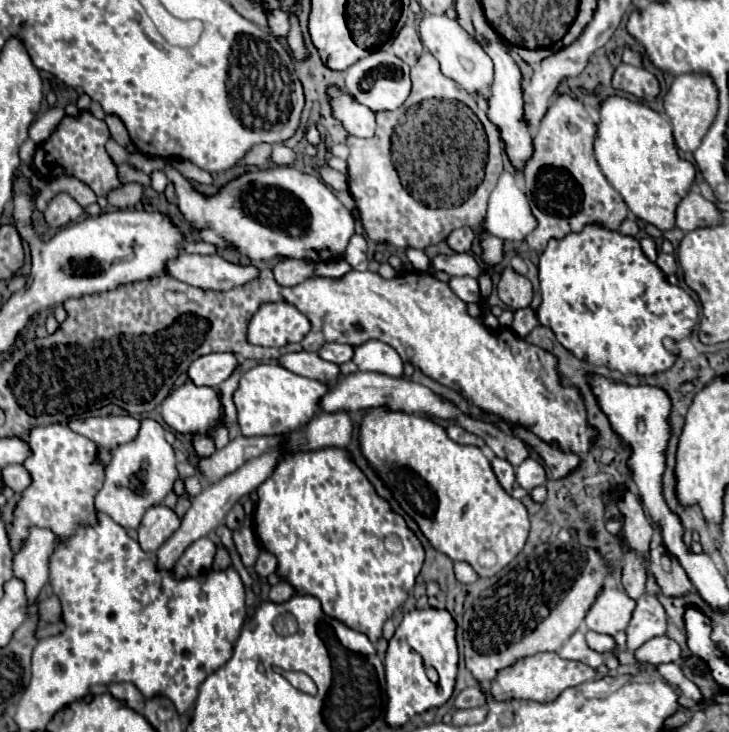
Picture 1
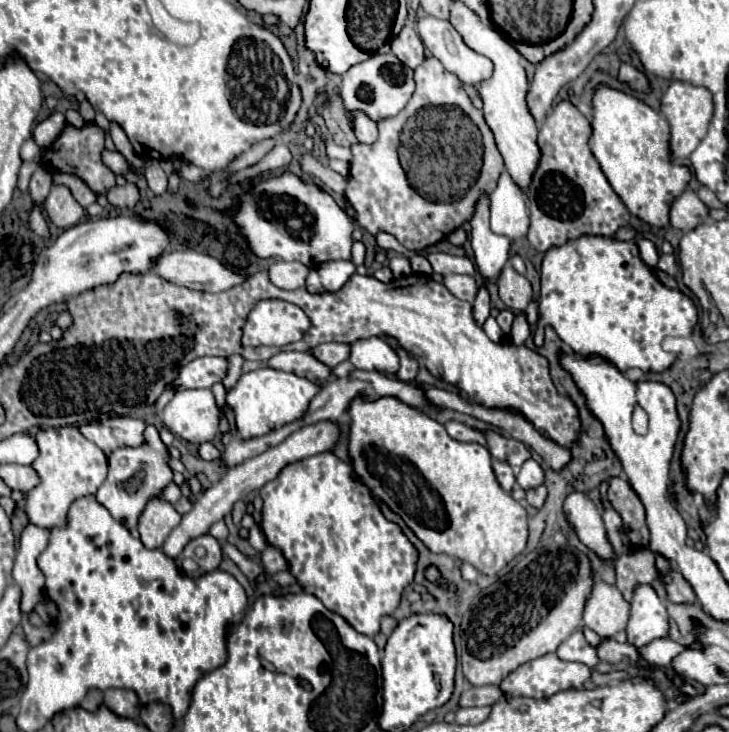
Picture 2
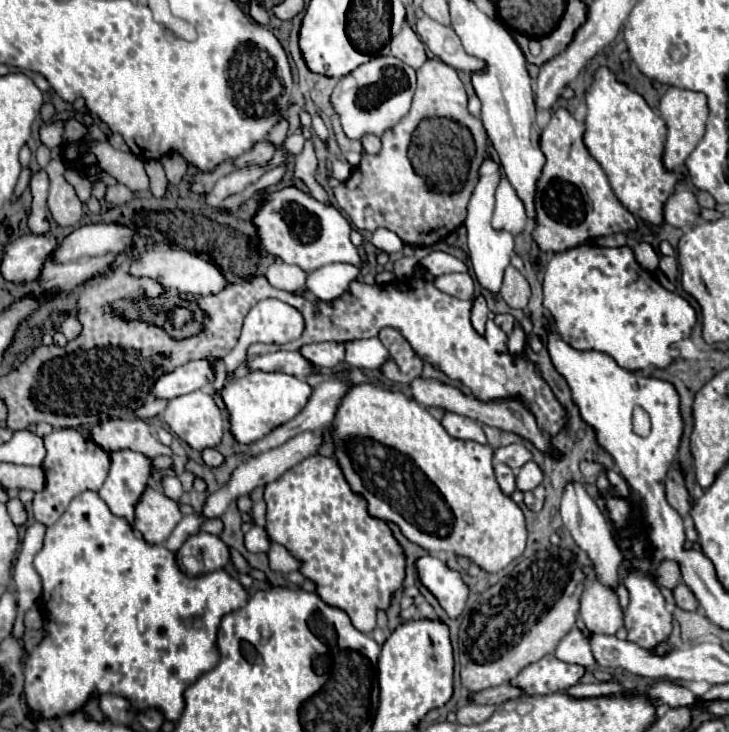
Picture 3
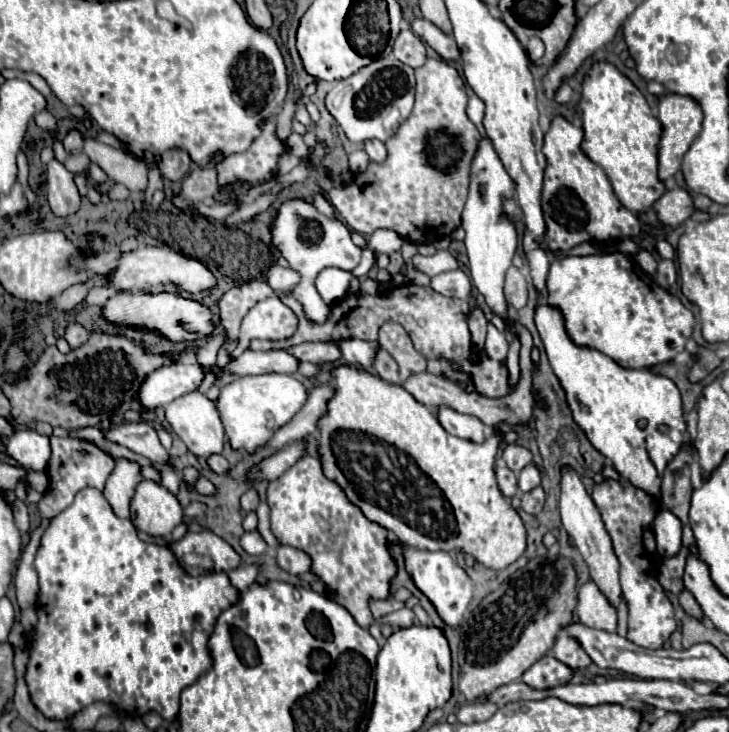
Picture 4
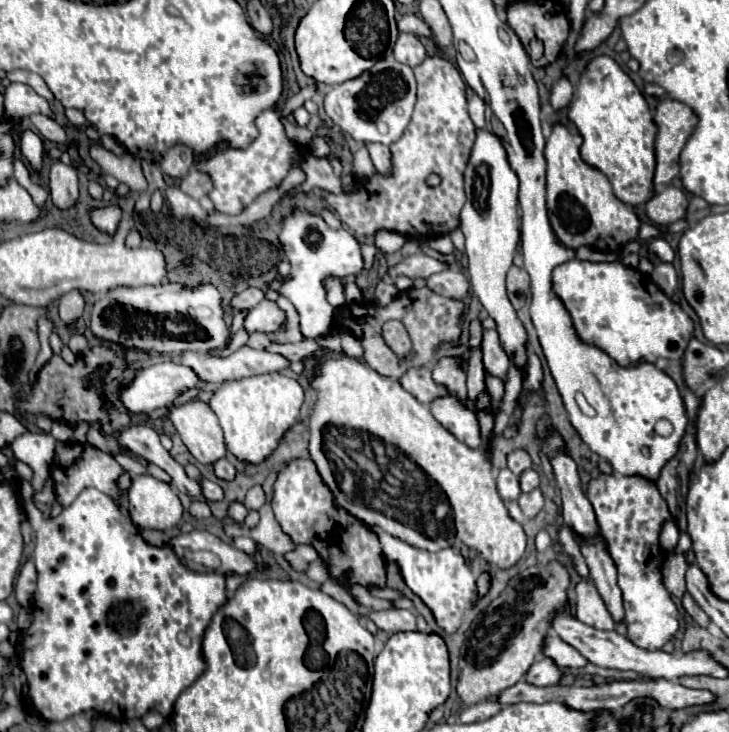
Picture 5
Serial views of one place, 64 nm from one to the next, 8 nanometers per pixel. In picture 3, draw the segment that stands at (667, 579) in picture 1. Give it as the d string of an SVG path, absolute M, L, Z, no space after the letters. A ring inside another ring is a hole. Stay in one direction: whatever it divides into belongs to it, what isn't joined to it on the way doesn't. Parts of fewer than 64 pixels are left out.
M682 582L674 588L674 600L676 600L676 606L682 610L688 610L688 612L698 610L698 604L696 604L696 598L692 596L692 590Z

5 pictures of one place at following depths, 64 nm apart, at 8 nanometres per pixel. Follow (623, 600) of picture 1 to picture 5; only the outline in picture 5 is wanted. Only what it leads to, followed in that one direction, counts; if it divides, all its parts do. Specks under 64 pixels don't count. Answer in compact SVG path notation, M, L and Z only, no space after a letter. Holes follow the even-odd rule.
M580 580L576 584L576 618L580 622L600 628L600 630L614 630L616 628L596 586L592 582L584 582L584 580Z

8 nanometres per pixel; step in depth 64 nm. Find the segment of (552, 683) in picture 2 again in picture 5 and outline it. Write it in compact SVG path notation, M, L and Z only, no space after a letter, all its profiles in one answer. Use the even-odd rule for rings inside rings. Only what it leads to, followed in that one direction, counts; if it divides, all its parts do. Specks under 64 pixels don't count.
M542 658L534 662L532 668L528 670L526 682L536 684L536 686L552 686L552 684L558 684L560 676L562 676L560 668L550 658Z

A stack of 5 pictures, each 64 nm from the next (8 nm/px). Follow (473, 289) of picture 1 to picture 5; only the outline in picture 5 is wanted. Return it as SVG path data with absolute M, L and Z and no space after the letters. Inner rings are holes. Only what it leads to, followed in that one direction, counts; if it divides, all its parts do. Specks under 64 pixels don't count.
M442 270L426 278L426 286L446 298L464 298L468 294L468 280L460 270Z

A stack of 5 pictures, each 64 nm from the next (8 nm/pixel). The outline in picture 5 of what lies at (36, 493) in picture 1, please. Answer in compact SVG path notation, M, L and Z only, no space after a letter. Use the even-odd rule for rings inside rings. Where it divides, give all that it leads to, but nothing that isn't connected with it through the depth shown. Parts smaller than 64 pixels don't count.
M58 442L56 452L60 452L60 456L54 458L52 480L54 480L56 496L62 502L62 506L72 504L72 500L76 500L76 496L84 488L98 488L100 492L104 492L106 496L110 496L116 506L122 506L124 492L118 486L118 478L126 470L114 460L114 456L110 456L110 454L106 454L106 452L90 446L90 444L62 444L62 442Z

